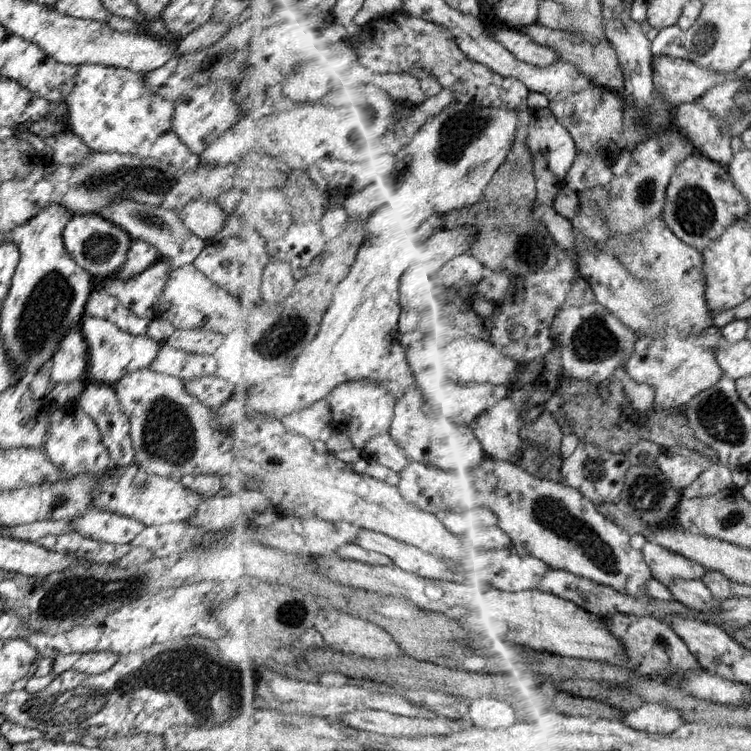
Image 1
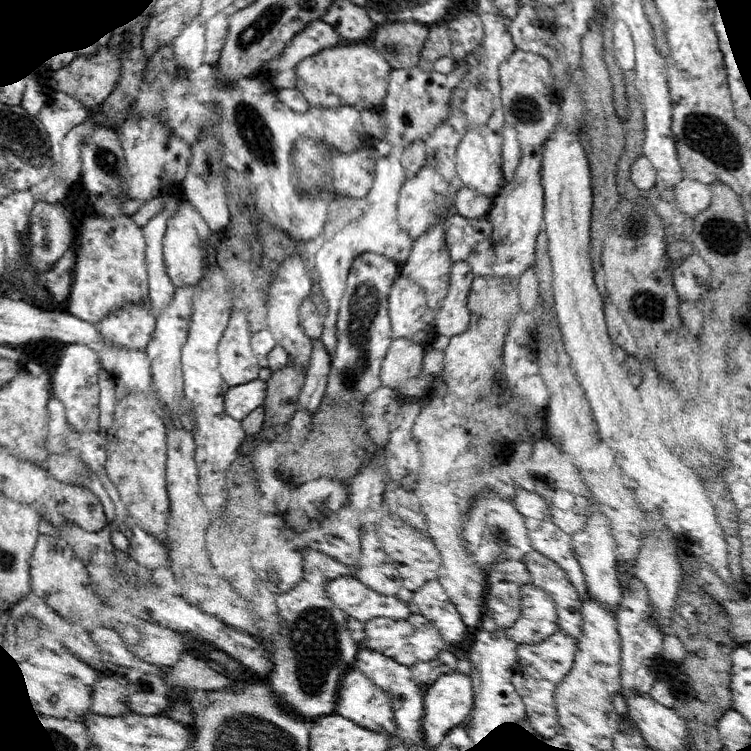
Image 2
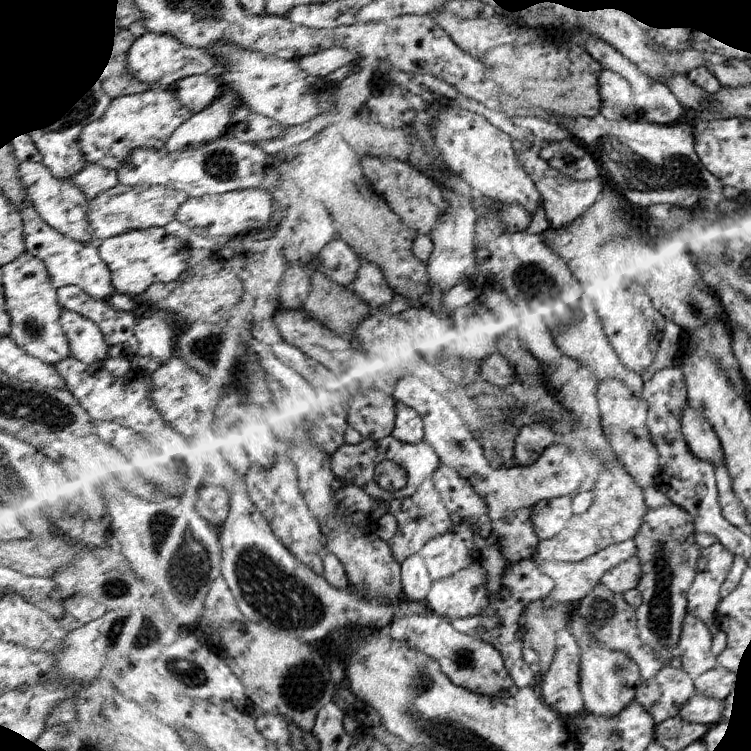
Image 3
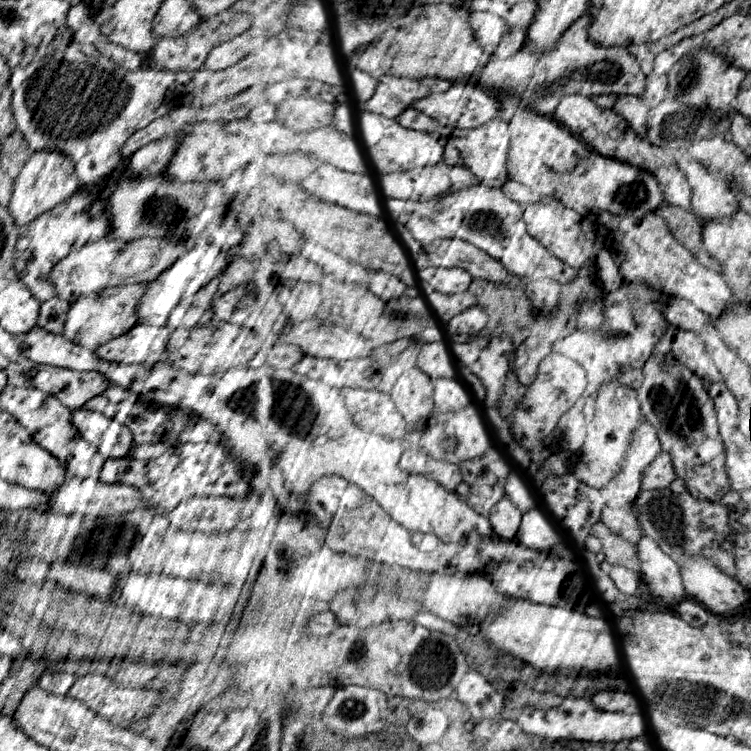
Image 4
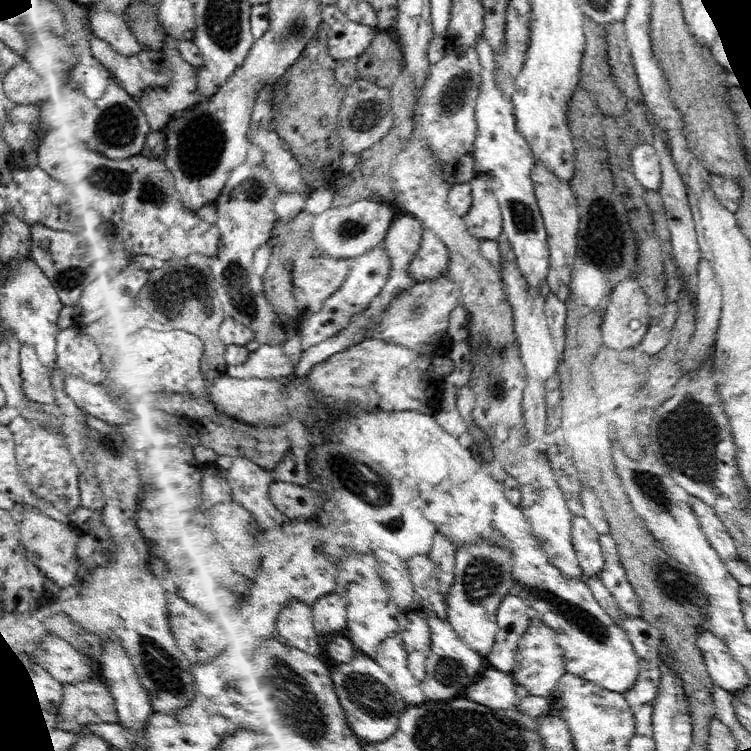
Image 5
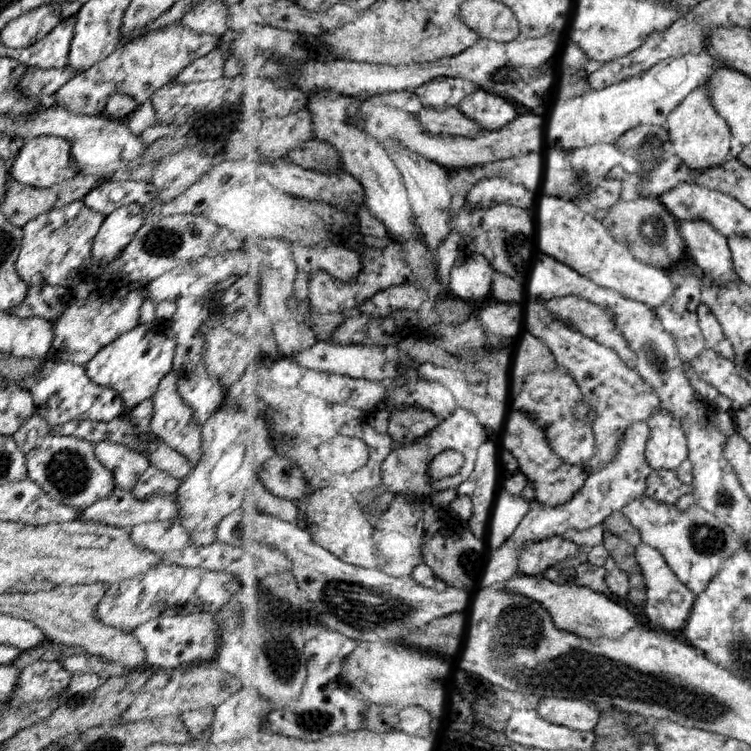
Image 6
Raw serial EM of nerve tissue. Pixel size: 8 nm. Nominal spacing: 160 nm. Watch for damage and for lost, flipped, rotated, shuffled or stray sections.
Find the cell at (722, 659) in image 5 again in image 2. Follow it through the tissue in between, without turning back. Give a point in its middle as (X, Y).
(735, 731)

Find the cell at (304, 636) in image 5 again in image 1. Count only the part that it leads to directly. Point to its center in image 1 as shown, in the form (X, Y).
(200, 219)

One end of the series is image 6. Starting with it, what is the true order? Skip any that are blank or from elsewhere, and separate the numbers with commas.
6, 3, 4, 2, 1, 5

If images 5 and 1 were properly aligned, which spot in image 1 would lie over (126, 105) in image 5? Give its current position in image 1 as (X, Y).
(717, 234)

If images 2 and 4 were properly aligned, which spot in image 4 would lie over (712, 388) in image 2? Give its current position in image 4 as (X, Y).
(281, 691)

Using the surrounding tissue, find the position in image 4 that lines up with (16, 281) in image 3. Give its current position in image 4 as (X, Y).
(30, 418)

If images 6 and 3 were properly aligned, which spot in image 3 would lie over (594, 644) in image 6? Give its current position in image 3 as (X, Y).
(476, 708)

